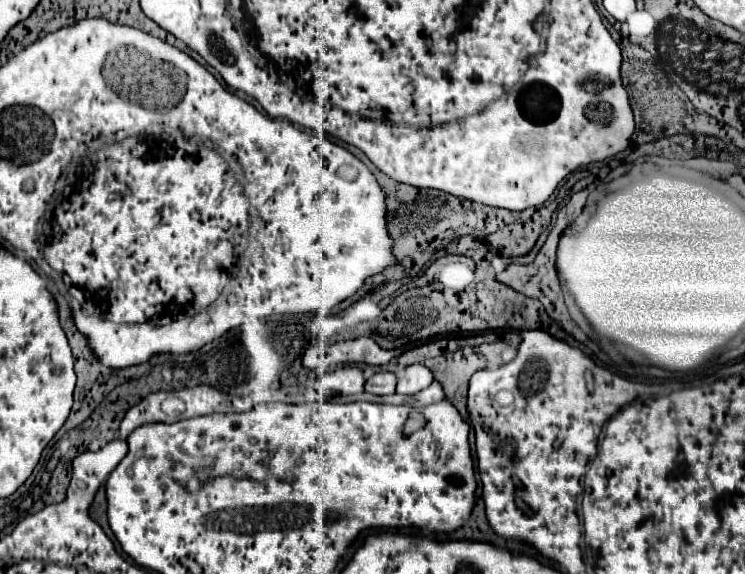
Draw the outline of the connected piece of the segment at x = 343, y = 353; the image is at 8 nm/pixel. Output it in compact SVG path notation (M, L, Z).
M358 338L338 344L314 344L306 350L302 366L326 374L334 368L360 362L370 366L384 366L394 356L398 356L396 350L382 350L372 338Z

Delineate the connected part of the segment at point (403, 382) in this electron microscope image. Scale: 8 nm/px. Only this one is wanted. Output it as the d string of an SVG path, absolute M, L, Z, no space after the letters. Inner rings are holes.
M412 364L406 368L404 376L398 380L398 394L416 394L432 384L432 372L424 364Z

